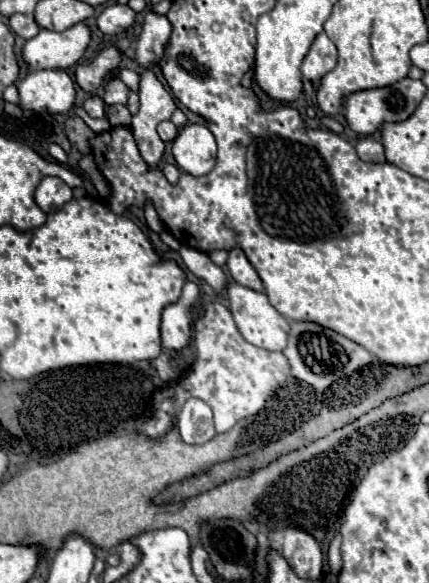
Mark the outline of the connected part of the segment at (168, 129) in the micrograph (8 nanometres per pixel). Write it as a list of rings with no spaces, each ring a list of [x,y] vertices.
[[[161,121],[157,125],[157,133],[159,133],[161,141],[173,141],[177,137],[177,127],[171,121]]]

